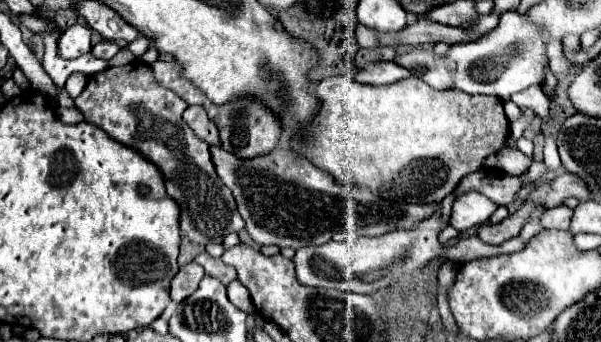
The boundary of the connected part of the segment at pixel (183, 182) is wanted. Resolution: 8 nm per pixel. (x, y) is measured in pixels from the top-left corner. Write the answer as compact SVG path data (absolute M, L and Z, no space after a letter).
M134 60L120 68L110 66L110 76L108 72L98 72L96 80L94 76L88 78L80 100L86 122L100 126L110 138L142 152L164 172L166 190L182 210L180 230L194 244L220 244L226 234L244 228L236 200L230 188L222 188L206 142L198 140L182 120L182 112L188 104L168 88L158 86L148 64Z

